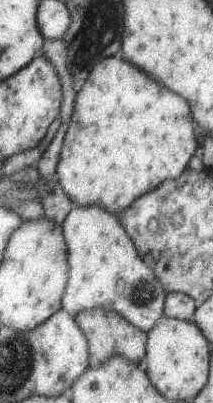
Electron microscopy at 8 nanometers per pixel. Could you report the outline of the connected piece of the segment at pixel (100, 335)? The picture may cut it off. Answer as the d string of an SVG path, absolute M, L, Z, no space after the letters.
M82 309L73 316L78 328L87 340L89 366L98 366L112 355L120 355L131 363L142 365L145 358L147 333L137 329L125 321L118 313L110 309Z

